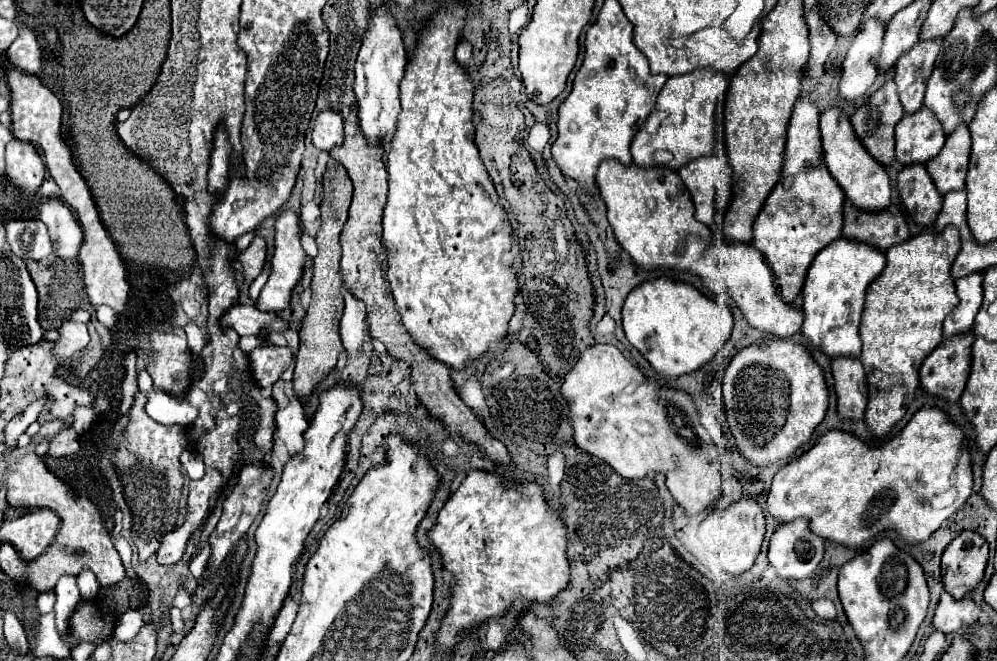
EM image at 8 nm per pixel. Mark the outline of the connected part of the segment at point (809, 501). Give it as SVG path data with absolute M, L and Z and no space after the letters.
M935 407L919 409L901 433L883 447L871 449L851 433L827 431L815 447L785 465L771 483L767 495L767 513L779 523L791 523L799 517L809 519L809 529L837 545L861 547L885 531L895 531L905 543L917 545L929 539L971 495L971 455L965 449L965 437L945 413Z

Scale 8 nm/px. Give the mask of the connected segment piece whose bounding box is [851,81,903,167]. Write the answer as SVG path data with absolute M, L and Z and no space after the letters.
M887 81L877 93L873 93L873 97L863 105L859 107L853 117L851 117L851 125L855 129L855 135L859 137L859 141L863 143L863 147L869 151L869 155L881 163L883 167L887 167L893 159L895 159L895 139L893 139L893 131L895 131L895 125L899 123L903 115L903 107L901 107L901 101L899 101L899 95L897 95L897 87L893 81Z

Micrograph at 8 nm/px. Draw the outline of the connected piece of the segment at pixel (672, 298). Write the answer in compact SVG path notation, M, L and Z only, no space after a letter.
M655 279L633 289L623 305L623 331L627 341L651 363L663 379L699 371L709 363L729 339L733 327L731 311L703 297L687 283Z

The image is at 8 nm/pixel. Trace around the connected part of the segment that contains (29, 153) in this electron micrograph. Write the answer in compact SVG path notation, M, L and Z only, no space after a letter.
M13 139L5 148L5 175L11 185L23 189L25 197L31 197L39 191L45 179L45 163L37 149L27 143Z

